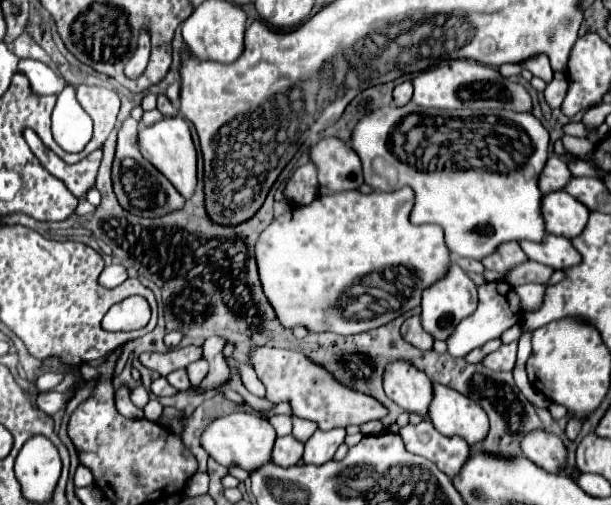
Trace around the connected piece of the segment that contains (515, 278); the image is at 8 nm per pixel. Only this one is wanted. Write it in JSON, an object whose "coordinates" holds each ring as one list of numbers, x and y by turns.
{"coordinates":[[527,261,527,263,521,263,519,267,515,267,513,271,509,271,505,275,505,281,513,287,519,287,519,285,525,285,525,283,547,285,551,275,553,275,553,267,541,265,537,261]]}

